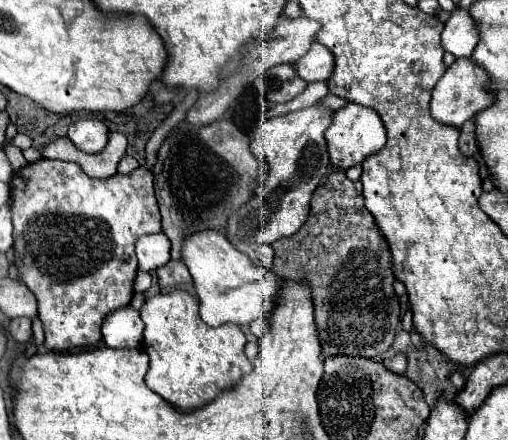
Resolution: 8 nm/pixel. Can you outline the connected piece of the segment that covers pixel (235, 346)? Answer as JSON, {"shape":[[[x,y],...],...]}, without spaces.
{"shape":[[[171,291],[165,295],[151,297],[141,307],[141,319],[145,323],[145,351],[151,357],[151,367],[145,377],[145,383],[151,391],[155,391],[159,397],[163,397],[169,405],[175,409],[183,407],[183,411],[195,411],[197,407],[203,407],[211,403],[217,395],[227,391],[227,387],[235,387],[243,375],[247,375],[253,367],[245,355],[245,335],[239,325],[219,325],[209,327],[199,317],[199,305],[197,299],[191,297],[187,291]]]}

